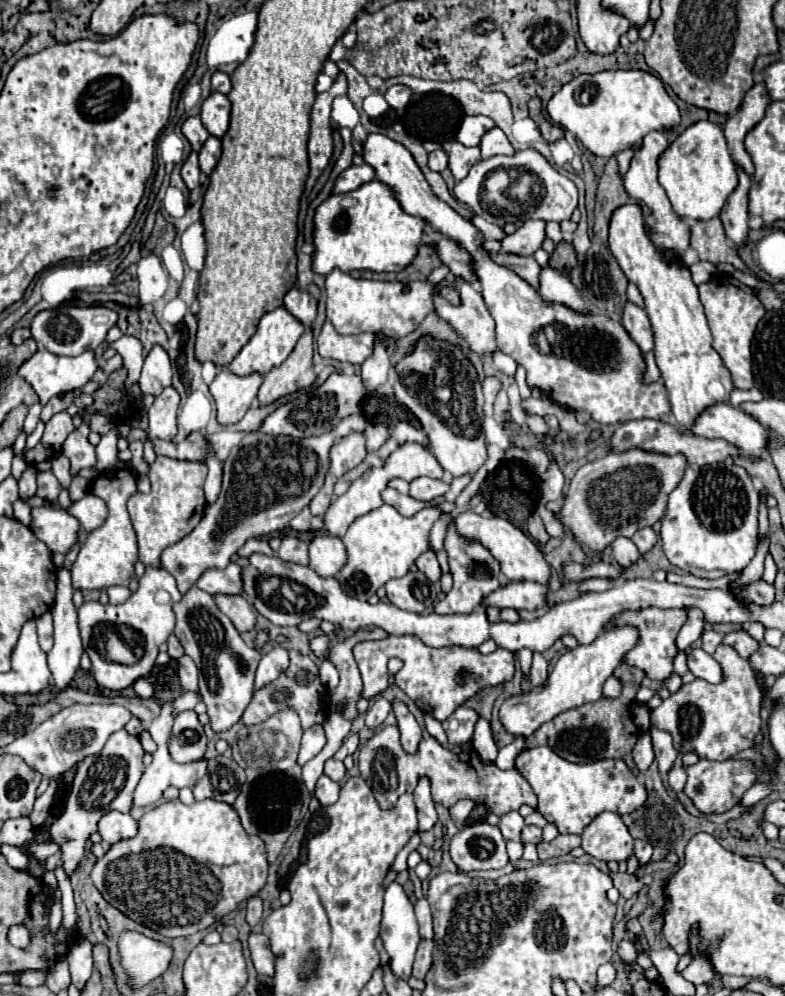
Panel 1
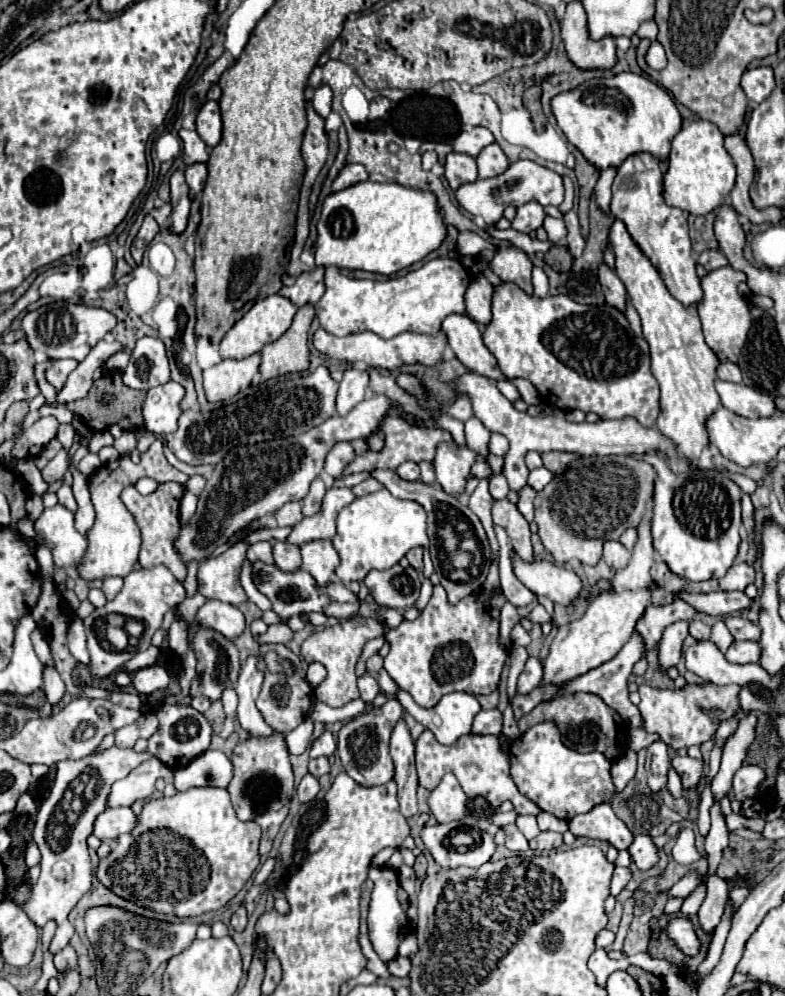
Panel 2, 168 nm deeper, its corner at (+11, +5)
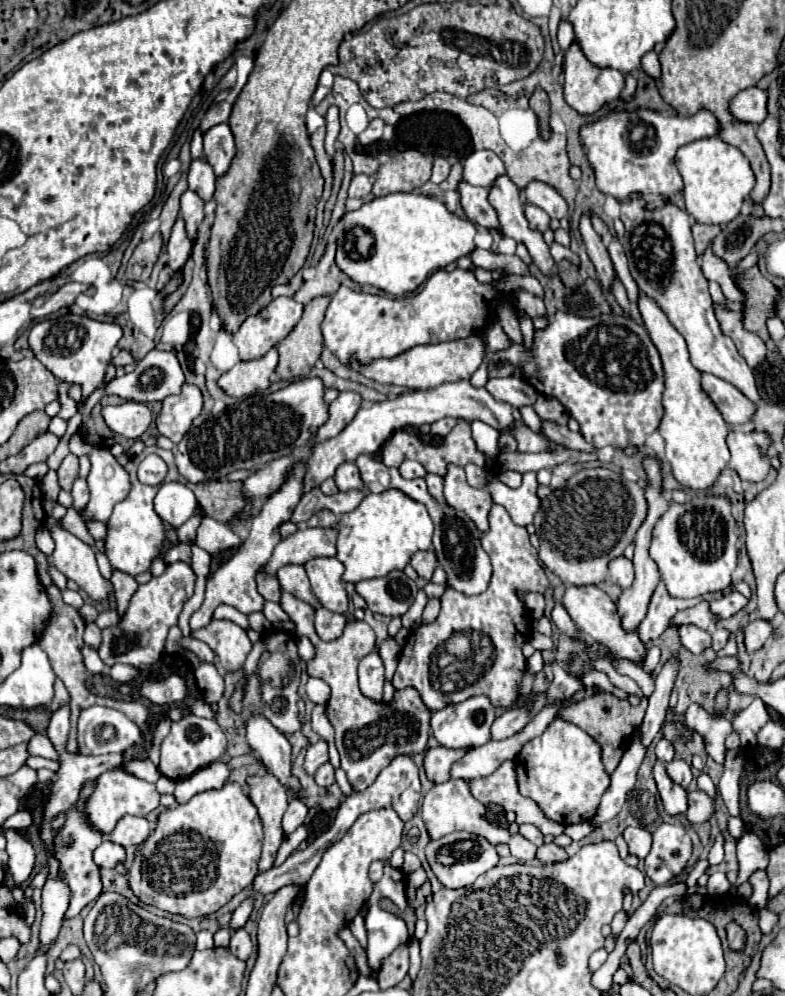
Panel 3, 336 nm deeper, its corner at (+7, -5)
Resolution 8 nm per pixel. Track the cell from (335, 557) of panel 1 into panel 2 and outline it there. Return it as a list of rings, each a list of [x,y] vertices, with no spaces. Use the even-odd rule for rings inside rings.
[[[330,540],[306,542],[300,546],[300,550],[302,550],[302,570],[312,574],[320,586],[334,580],[334,570],[340,558]]]

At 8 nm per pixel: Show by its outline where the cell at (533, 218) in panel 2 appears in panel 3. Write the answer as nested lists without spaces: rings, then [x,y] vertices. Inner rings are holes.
[[[526,204],[524,212],[526,212],[526,218],[528,218],[532,230],[538,230],[538,232],[546,232],[548,230],[550,216],[546,212],[542,212],[542,208],[538,208],[534,204]]]

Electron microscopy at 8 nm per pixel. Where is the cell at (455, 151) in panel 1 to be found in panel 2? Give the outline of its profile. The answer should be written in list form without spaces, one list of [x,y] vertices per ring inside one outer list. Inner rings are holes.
[[[450,152],[446,156],[444,176],[446,176],[446,180],[448,180],[452,190],[456,190],[464,182],[474,182],[478,178],[478,170],[476,170],[474,158],[470,158],[468,154]]]

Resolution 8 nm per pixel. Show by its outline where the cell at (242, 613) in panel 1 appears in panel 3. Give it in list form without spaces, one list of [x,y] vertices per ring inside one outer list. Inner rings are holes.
[[[212,620],[208,626],[194,630],[194,638],[206,642],[216,654],[216,662],[226,672],[238,672],[244,666],[252,642],[246,636],[246,630],[228,620]]]

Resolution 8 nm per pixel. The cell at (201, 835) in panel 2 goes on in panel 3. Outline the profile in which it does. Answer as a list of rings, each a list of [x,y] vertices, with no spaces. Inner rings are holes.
[[[226,782],[220,790],[206,790],[190,798],[190,802],[168,808],[158,816],[158,828],[140,846],[130,870],[130,888],[144,902],[160,910],[182,914],[186,918],[206,916],[222,908],[238,892],[242,892],[258,874],[258,858],[262,850],[262,820],[250,798],[236,782]]]

